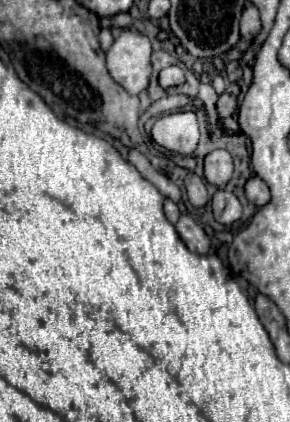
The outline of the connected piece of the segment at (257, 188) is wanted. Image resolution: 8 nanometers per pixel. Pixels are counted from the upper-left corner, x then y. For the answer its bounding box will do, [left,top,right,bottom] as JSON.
[246,176,270,206]

